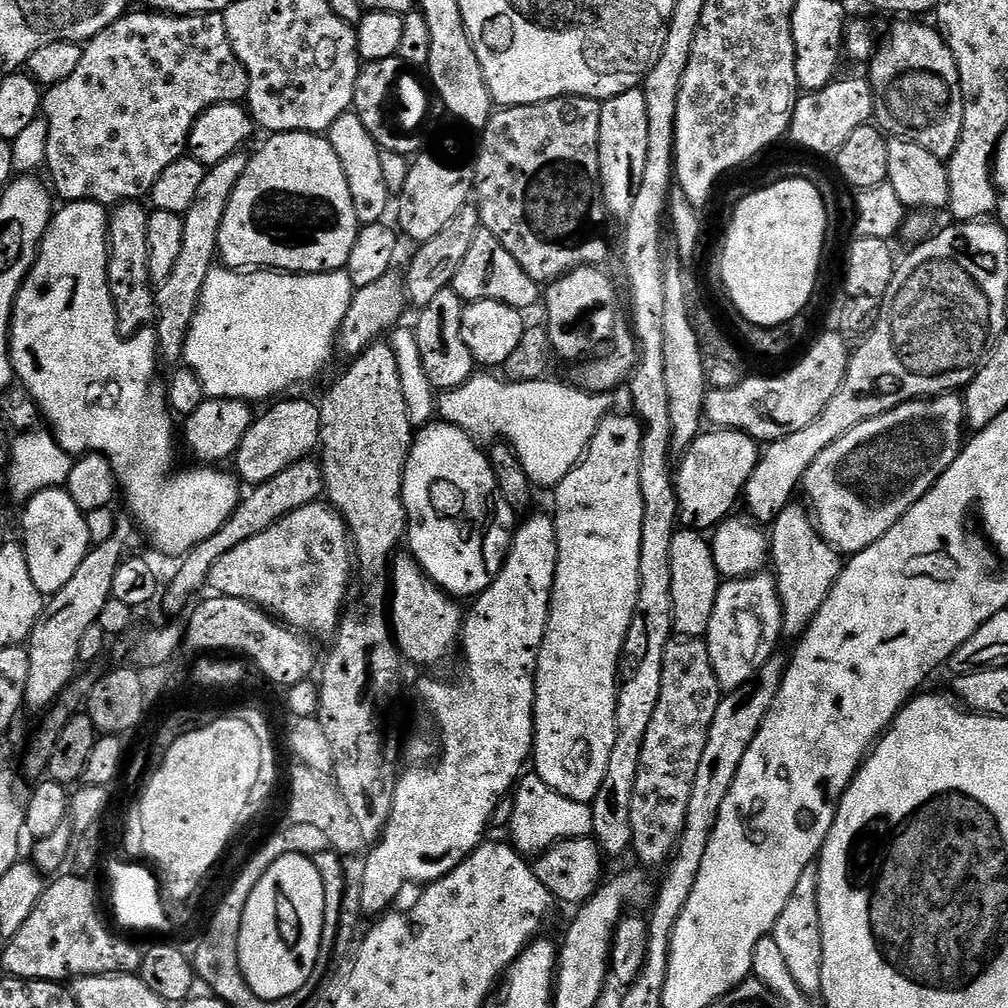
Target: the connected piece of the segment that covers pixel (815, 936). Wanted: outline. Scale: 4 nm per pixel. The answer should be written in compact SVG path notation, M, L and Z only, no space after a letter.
M815 863L802 870L798 883L794 885L794 894L790 894L786 910L778 914L778 922L770 935L774 942L778 942L794 982L798 982L803 992L819 993L822 986L822 922L818 918L818 867Z

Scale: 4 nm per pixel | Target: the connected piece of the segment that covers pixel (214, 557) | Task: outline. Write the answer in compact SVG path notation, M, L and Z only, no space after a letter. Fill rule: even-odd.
M305 458L294 462L282 474L278 474L272 480L267 480L261 484L255 485L251 489L252 492L243 497L240 503L232 511L232 516L226 521L218 530L218 534L210 534L210 538L206 538L206 542L198 542L198 546L194 546L190 551L184 553L180 564L176 568L176 573L172 576L172 581L167 581L166 591L164 596L164 608L168 612L180 612L187 604L188 599L191 598L195 592L205 591L208 575L214 566L214 562L218 562L218 558L222 558L222 554L230 554L230 550L234 550L234 546L242 546L242 542L246 542L250 538L254 538L258 534L262 534L262 530L266 530L274 522L278 522L282 517L289 516L294 510L298 510L307 504L315 504L325 495L324 491L324 470L319 459L312 460L313 458Z

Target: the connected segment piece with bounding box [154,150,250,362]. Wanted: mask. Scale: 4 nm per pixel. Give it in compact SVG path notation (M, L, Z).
M241 150L230 154L230 158L222 158L222 162L211 165L205 171L190 210L184 212L182 251L178 254L174 270L170 270L166 282L155 285L156 322L154 327L156 347L161 361L183 361L186 334L190 330L190 322L200 304L202 286L206 286L206 278L218 260L220 251L218 230L222 230L222 218L226 218L226 206L230 206L230 194L234 194L234 186L238 186L238 178L246 174L249 159L249 153Z

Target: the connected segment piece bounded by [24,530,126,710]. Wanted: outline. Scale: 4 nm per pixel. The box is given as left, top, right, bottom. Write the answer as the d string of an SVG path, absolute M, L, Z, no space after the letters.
M117 530L106 542L89 547L86 558L82 558L82 566L74 570L74 578L62 586L45 603L34 630L26 641L30 658L30 678L26 678L26 694L24 703L30 709L47 709L59 700L60 695L77 679L78 645L82 642L87 628L98 623L102 614L102 606L112 599L114 574L118 566L126 559L124 552L123 531Z

